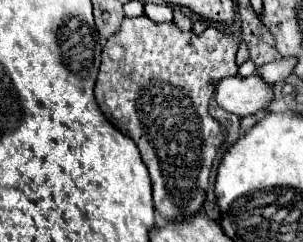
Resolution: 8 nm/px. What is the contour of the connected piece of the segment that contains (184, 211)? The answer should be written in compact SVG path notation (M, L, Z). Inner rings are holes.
M138 16L124 18L118 32L110 36L102 50L102 64L96 80L98 106L120 132L124 130L138 144L142 160L150 170L154 206L164 220L186 220L196 216L206 202L212 162L226 140L226 128L208 114L208 102L214 94L214 84L220 78L238 74L234 58L240 42L242 38L238 32L222 26L208 26L202 34L194 34L192 30L178 30L174 22L152 22L146 16ZM112 44L120 44L124 48L124 56L120 60L112 60L108 56L108 48Z

